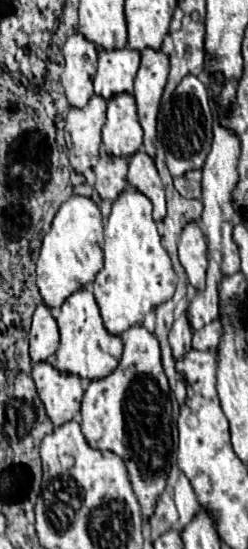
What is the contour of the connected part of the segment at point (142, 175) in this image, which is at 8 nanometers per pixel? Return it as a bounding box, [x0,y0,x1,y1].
[129,152,165,222]

